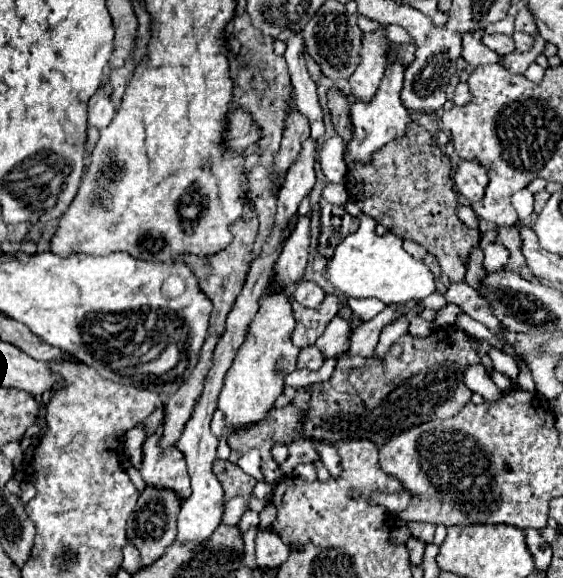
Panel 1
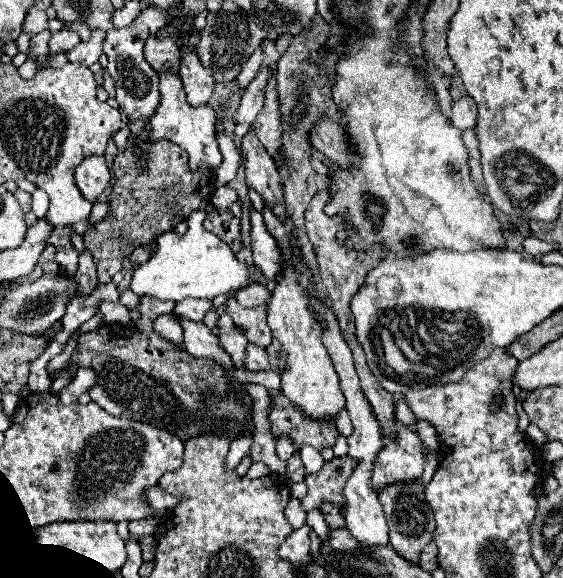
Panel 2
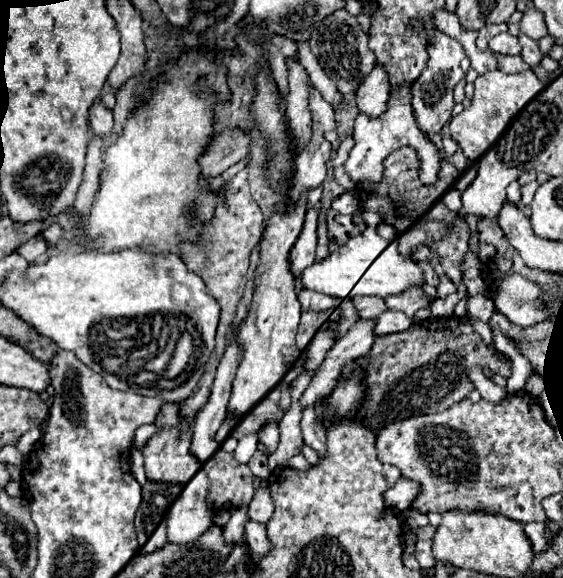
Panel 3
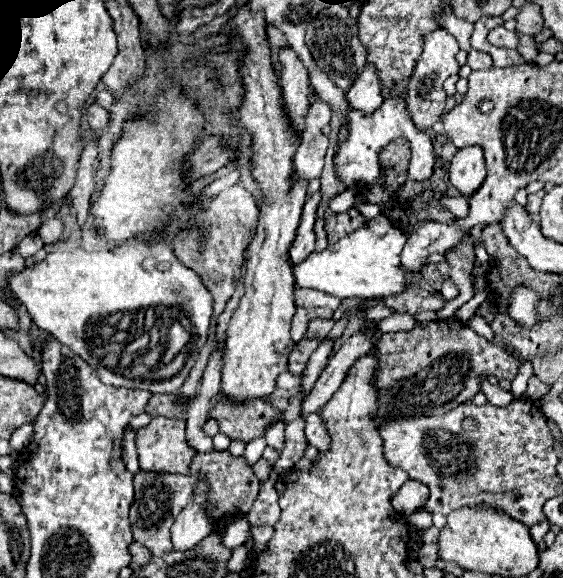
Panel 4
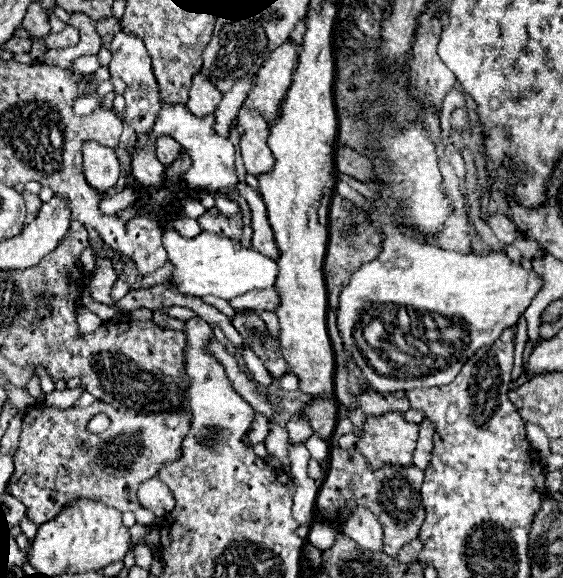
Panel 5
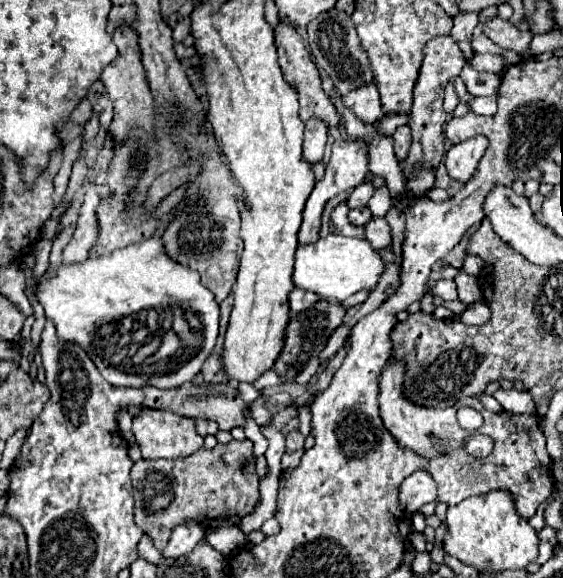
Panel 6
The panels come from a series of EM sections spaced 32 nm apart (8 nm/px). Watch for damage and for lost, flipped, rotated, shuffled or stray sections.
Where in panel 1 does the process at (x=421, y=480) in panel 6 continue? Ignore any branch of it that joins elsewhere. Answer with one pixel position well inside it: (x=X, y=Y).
(x=395, y=503)

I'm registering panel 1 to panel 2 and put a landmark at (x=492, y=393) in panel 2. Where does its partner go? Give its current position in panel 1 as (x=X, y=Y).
(x=70, y=393)

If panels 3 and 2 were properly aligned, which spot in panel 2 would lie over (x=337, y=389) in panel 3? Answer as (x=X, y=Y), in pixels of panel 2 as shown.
(x=221, y=393)

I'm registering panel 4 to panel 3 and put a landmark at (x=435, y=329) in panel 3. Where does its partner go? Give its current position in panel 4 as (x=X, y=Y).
(x=439, y=332)

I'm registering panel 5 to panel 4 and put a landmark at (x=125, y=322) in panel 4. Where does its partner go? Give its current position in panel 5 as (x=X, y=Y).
(x=429, y=321)

